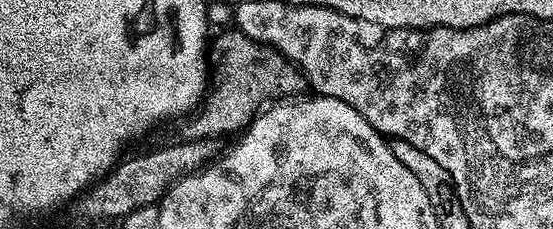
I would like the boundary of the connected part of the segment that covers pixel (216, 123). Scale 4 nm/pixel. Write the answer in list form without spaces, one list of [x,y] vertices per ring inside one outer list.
[[[234,27],[216,33],[219,34],[216,37],[214,34],[209,45],[209,88],[197,112],[186,118],[187,126],[182,136],[187,139],[222,139],[226,133],[238,134],[251,124],[252,117],[264,108],[265,103],[284,95],[302,94],[303,85],[305,89],[303,74],[274,49],[259,45]]]

